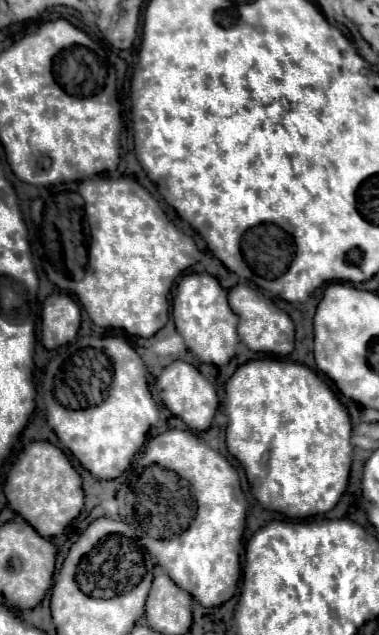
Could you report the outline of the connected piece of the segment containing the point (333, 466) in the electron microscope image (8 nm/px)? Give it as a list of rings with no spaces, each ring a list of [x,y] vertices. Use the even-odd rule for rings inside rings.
[[[290,359],[246,361],[226,383],[224,409],[228,417],[228,451],[242,463],[262,507],[288,517],[312,517],[330,511],[340,501],[352,465],[350,415],[332,389],[310,367]]]

